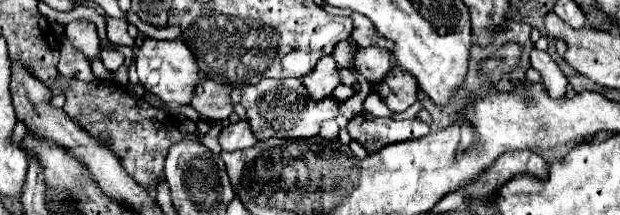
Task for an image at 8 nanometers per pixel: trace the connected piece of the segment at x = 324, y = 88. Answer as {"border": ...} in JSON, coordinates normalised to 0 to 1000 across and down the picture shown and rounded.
{"border":[[[524,256],[524,274],[515,274],[502,340],[485,358],[485,386],[492,395],[502,460],[524,460],[534,442],[534,423],[547,395],[547,340],[537,265]]]}

